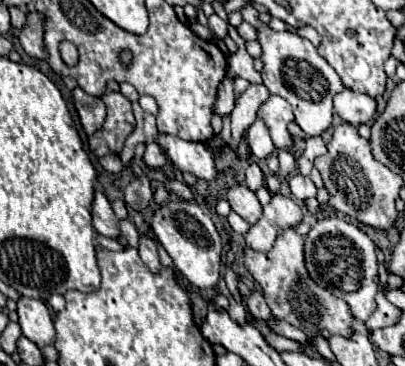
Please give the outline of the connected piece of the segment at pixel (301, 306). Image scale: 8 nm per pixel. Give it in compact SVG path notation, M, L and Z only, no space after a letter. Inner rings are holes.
M294 228L284 230L276 242L274 248L268 252L256 252L248 250L244 254L244 266L254 276L254 280L262 286L264 298L272 310L272 316L278 320L286 320L310 336L324 336L330 338L334 334L350 336L352 332L352 312L346 302L330 294L328 290L316 286L312 278L306 272L304 266L304 240L294 232Z

